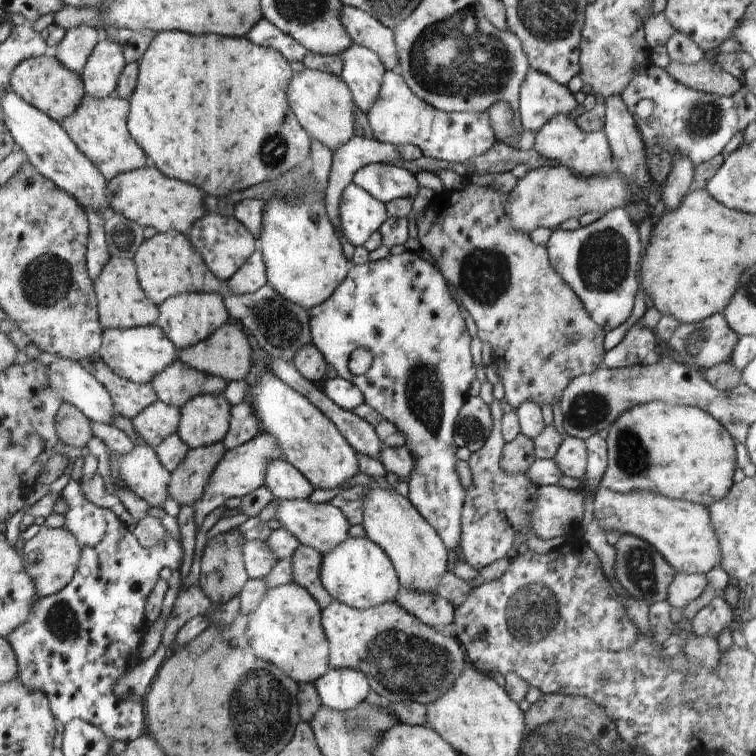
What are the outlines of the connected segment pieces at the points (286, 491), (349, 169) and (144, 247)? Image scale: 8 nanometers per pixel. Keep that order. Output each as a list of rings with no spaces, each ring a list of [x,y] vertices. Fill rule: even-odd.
[[[284,457],[272,460],[266,468],[265,486],[277,500],[303,500],[309,498],[316,489],[305,475]]]
[[[354,134],[351,141],[346,142],[345,146],[340,146],[340,148],[336,148],[336,150],[333,151],[331,172],[329,180],[327,181],[327,188],[325,189],[324,202],[326,202],[326,210],[329,211],[329,216],[333,219],[334,226],[336,226],[338,230],[342,230],[342,226],[340,226],[340,198],[342,198],[344,190],[352,183],[356,170],[360,170],[360,168],[366,166],[366,164],[388,164],[388,162],[392,160],[399,159],[402,159],[402,156],[400,156],[400,152],[398,152],[398,146],[382,143],[376,139],[364,138],[364,136],[356,134]]]
[[[177,231],[157,233],[152,238],[144,239],[132,260],[136,264],[140,287],[156,307],[176,294],[218,293],[223,286],[221,280],[209,270],[208,264],[203,262],[200,254],[192,248],[186,235]]]

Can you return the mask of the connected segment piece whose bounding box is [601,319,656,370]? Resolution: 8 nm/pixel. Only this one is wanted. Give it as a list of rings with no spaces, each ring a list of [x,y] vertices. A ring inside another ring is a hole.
[[[635,319],[628,325],[625,338],[613,350],[605,352],[603,367],[618,370],[618,368],[630,368],[637,365],[645,365],[654,350],[654,334],[652,329],[636,324]]]

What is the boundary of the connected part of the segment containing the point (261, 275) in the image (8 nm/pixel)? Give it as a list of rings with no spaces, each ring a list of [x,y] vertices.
[[[256,251],[227,284],[234,294],[251,294],[267,285],[268,282],[265,260],[262,254]]]

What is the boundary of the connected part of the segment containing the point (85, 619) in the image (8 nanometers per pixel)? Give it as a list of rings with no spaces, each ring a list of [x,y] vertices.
[[[72,479],[62,496],[70,506],[66,528],[77,536],[83,551],[77,577],[59,594],[48,597],[39,595],[30,620],[22,624],[19,630],[14,630],[8,640],[13,644],[20,662],[20,680],[29,690],[49,694],[54,715],[64,726],[76,718],[83,719],[102,728],[110,738],[130,742],[147,730],[145,710],[141,698],[129,698],[128,701],[120,698],[114,692],[114,686],[130,672],[130,662],[140,660],[140,642],[146,632],[144,604],[156,580],[160,579],[158,572],[162,568],[180,568],[183,549],[169,534],[166,534],[164,542],[152,548],[142,548],[130,532],[133,526],[128,526],[114,510],[94,504],[86,496],[80,481]]]

